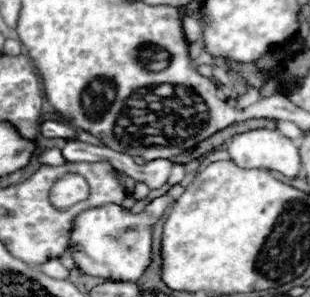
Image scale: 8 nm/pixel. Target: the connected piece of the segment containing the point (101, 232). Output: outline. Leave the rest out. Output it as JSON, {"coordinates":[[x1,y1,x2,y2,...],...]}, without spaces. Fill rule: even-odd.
{"coordinates":[[172,187,166,195,152,199,140,213,134,213,116,203,106,203,86,209,78,217,74,217,68,253,74,257,78,271,92,277,106,277,110,281,138,281,152,261,152,229,162,219,166,207,170,207,170,203,174,203,176,195,180,195,182,191,182,187],[94,243,104,245,100,245,98,249,90,247]]}

